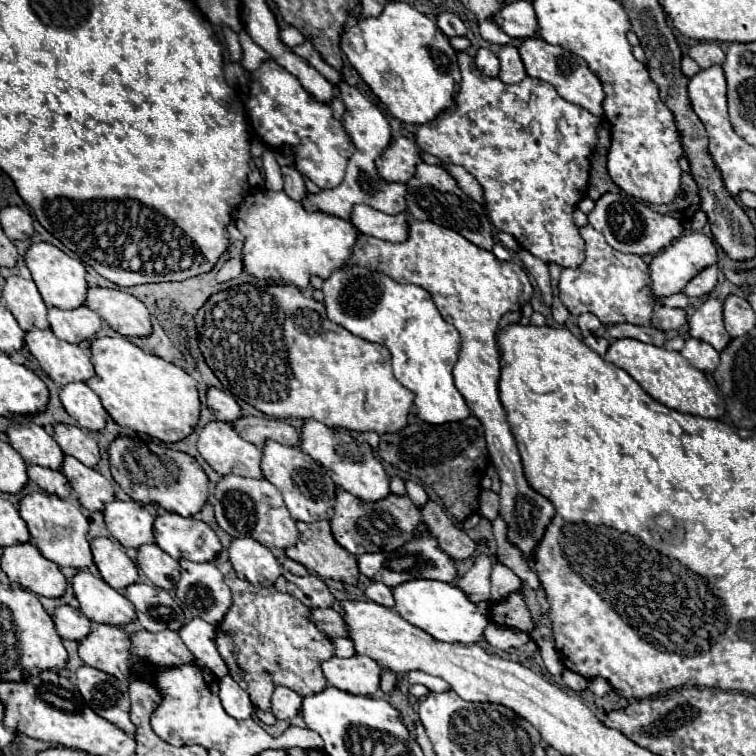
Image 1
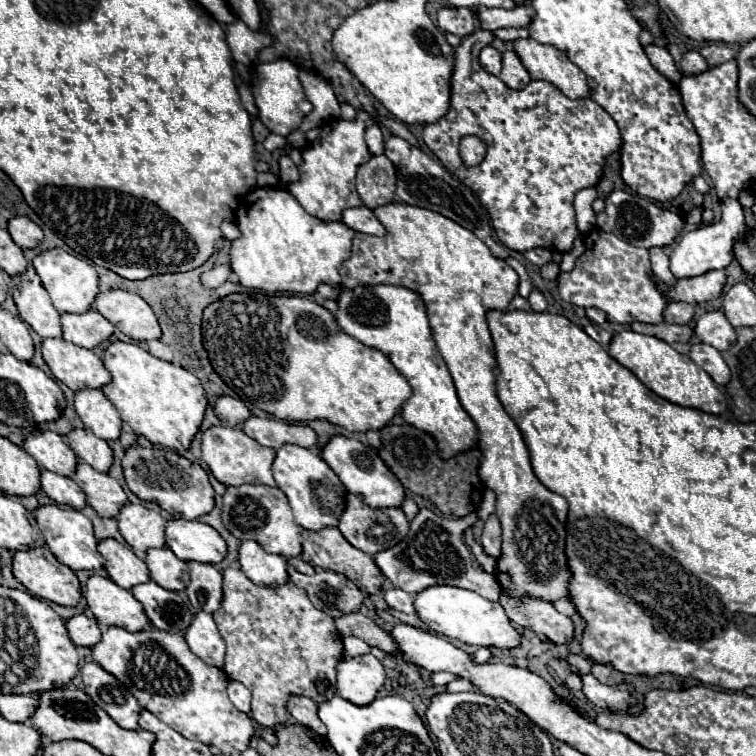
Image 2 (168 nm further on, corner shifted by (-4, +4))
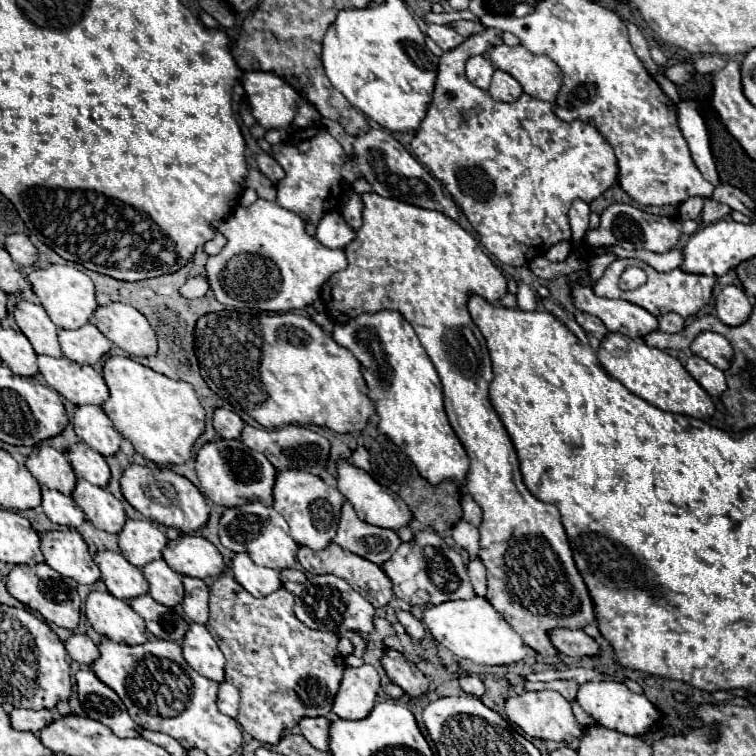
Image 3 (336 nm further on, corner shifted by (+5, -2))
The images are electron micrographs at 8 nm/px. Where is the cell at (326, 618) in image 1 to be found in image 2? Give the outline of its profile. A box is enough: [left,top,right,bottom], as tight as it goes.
[334,613,396,653]

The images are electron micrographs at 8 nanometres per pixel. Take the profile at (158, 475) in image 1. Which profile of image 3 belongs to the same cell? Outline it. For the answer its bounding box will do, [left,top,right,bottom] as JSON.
[121,465,209,533]

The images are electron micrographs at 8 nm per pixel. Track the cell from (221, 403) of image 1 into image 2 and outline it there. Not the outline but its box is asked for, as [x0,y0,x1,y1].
[214,395,250,427]

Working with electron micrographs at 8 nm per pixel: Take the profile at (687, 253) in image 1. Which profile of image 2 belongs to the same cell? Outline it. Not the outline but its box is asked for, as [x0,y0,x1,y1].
[670,199,748,279]

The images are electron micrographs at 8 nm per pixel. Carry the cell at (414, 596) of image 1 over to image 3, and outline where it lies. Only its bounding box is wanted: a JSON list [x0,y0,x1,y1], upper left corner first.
[423,597,527,665]

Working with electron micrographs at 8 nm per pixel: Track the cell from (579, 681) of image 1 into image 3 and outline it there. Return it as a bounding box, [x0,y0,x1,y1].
[577,681,661,737]

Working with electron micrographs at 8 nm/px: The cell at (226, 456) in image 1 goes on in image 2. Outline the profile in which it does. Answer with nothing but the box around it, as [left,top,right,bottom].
[202,427,276,487]

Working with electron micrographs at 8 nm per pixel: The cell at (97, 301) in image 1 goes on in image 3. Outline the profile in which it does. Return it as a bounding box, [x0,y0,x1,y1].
[91,303,157,357]

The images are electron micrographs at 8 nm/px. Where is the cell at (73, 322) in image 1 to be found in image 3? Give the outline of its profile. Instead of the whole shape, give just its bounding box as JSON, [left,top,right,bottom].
[59,323,113,365]

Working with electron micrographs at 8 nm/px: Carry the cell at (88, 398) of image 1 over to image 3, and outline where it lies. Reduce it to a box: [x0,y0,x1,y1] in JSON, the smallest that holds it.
[73,405,121,457]

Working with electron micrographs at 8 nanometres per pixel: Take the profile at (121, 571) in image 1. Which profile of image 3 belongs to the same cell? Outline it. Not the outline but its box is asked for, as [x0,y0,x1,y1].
[95,551,149,601]

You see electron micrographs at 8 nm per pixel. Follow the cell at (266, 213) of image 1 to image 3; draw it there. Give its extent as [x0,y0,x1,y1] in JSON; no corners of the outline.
[207,199,347,313]

